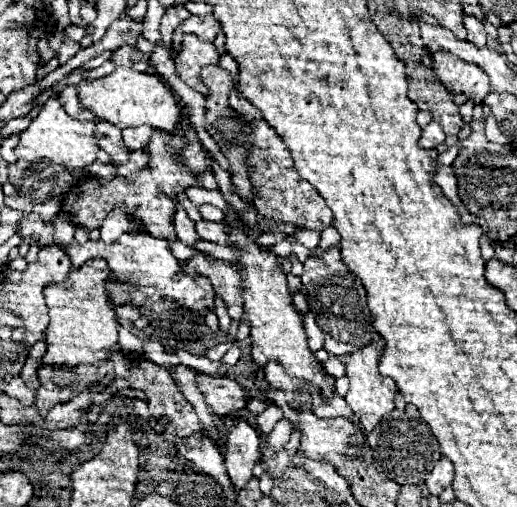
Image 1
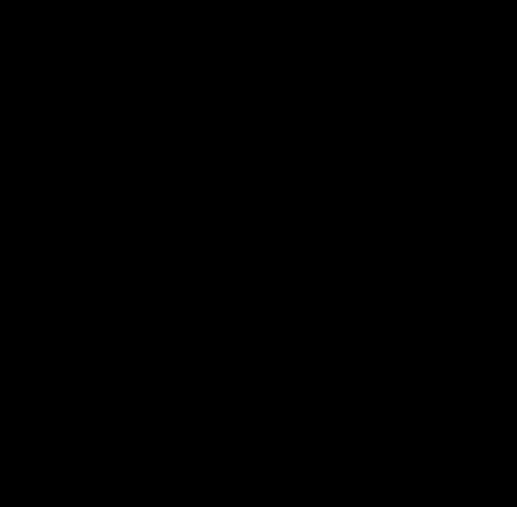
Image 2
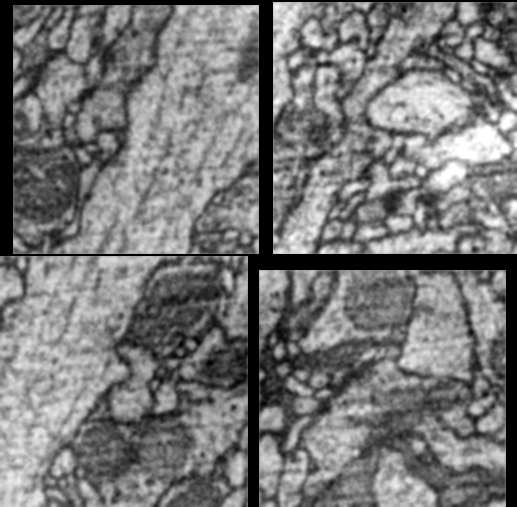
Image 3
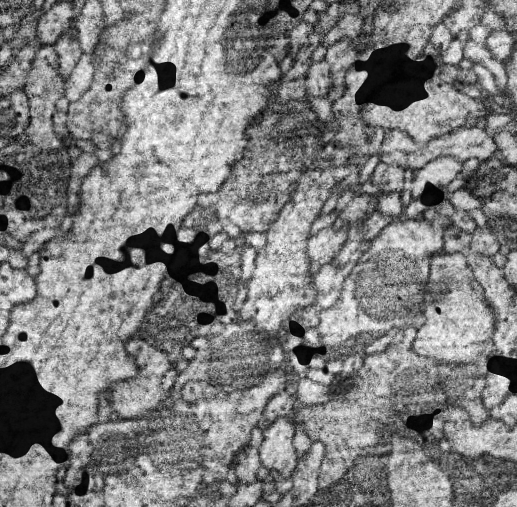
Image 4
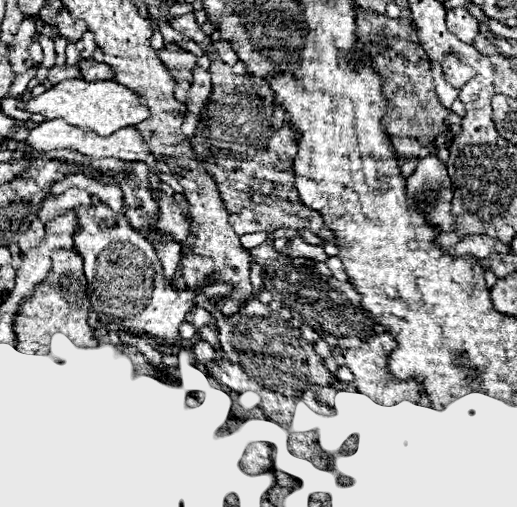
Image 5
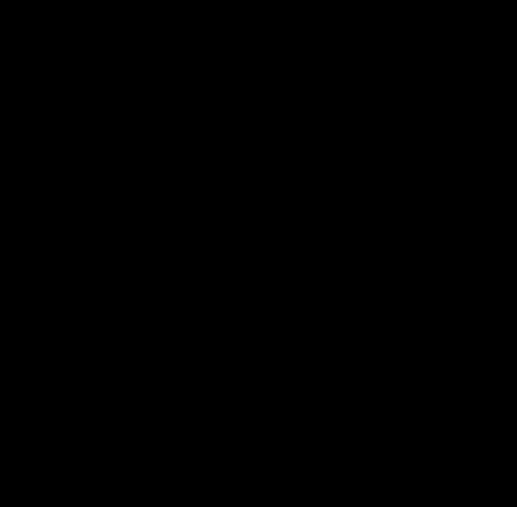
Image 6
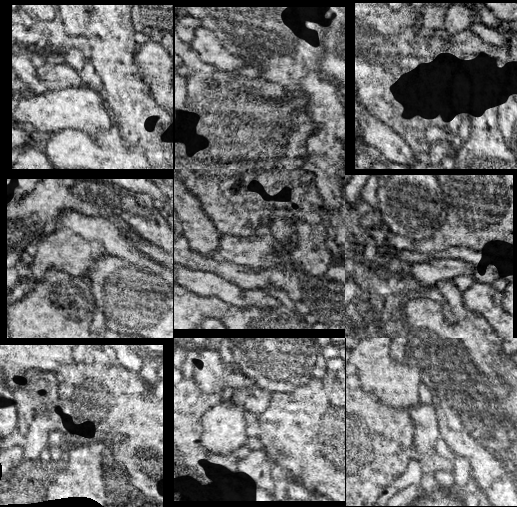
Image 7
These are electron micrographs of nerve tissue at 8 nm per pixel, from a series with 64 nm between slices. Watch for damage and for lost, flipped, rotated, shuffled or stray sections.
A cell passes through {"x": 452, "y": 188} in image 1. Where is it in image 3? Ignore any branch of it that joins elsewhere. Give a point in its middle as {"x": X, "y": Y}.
{"x": 86, "y": 177}

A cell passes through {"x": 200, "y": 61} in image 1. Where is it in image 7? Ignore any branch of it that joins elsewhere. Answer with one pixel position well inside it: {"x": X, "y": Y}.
{"x": 154, "y": 66}

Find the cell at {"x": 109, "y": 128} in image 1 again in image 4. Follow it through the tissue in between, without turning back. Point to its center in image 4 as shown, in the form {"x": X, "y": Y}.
{"x": 388, "y": 179}

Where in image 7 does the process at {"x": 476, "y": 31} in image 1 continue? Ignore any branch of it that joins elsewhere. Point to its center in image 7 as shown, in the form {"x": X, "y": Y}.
{"x": 457, "y": 18}

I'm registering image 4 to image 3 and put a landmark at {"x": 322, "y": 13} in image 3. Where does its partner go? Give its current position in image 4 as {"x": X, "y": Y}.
{"x": 308, "y": 12}

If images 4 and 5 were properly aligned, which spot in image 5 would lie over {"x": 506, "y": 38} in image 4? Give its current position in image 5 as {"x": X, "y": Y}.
{"x": 24, "y": 34}

